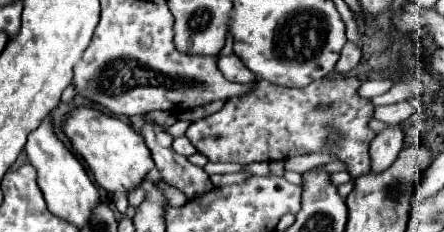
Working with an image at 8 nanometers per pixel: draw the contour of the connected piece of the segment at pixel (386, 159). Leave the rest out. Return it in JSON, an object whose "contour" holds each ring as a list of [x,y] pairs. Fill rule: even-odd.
{"contour":[[[387,127],[375,135],[371,141],[371,171],[387,169],[395,159],[397,153],[403,149],[403,131],[397,127]]]}

